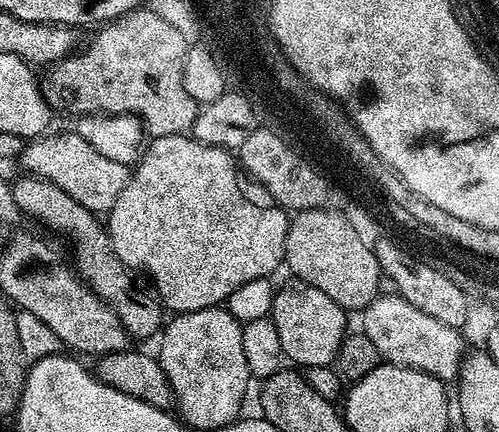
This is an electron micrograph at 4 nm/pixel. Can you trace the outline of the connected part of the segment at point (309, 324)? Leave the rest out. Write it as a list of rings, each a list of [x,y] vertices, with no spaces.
[[[288,280],[284,287],[277,289],[272,295],[271,320],[274,328],[278,328],[278,336],[282,339],[282,352],[289,363],[300,368],[309,366],[332,366],[336,361],[336,353],[342,344],[344,335],[349,329],[346,312],[326,292],[318,292],[310,284],[299,280]]]

